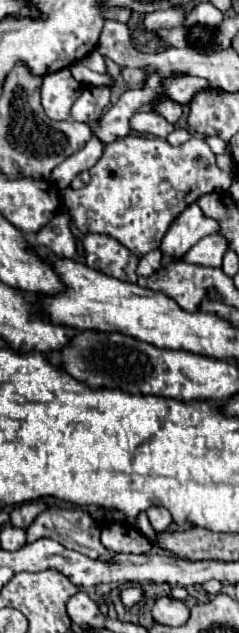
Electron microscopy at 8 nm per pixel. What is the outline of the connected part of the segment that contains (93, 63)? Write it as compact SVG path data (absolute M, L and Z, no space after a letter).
M94 49L94 51L90 51L90 55L86 55L86 59L82 59L82 63L84 63L88 69L96 71L96 73L106 73L104 57L102 57L96 49Z

